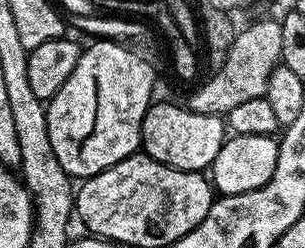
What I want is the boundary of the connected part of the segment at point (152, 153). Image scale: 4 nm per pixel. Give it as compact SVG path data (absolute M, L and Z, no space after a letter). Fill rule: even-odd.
M155 101L146 109L146 115L142 121L142 145L141 149L152 160L156 160L160 164L168 164L172 168L180 168L181 170L197 170L205 171L216 160L216 152L220 152L220 148L228 137L228 126L225 121L217 114L201 114L195 110L190 110L185 104L178 106L174 102L158 102Z

